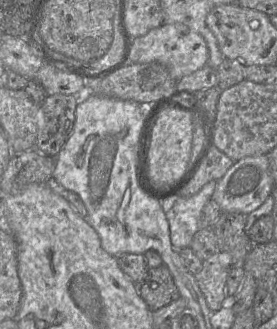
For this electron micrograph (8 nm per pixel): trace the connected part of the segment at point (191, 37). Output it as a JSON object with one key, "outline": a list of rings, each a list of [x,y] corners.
{"outline":[[[163,23],[145,35],[134,38],[127,65],[129,63],[158,62],[167,67],[171,76],[179,81],[203,68],[208,63],[208,59],[208,46],[199,33],[181,23]]]}

